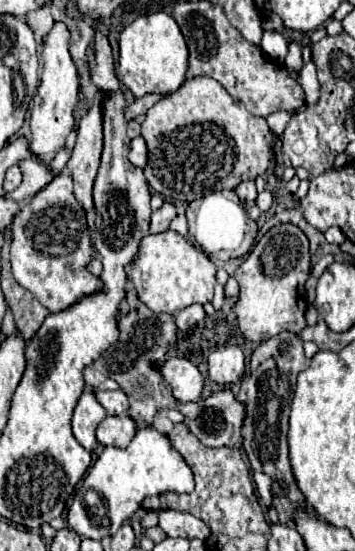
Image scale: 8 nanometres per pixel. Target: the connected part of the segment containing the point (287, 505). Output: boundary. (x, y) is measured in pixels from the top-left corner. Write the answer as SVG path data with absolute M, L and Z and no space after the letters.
M283 331L267 341L263 341L251 355L249 371L243 375L241 389L237 399L245 405L243 419L243 449L247 451L249 463L255 471L263 471L273 479L281 479L287 483L289 493L283 499L275 499L275 507L279 513L279 521L285 523L291 519L293 509L297 505L305 505L301 491L295 485L289 455L287 455L287 425L289 425L289 409L295 391L297 375L309 367L309 359L303 353L301 337Z

